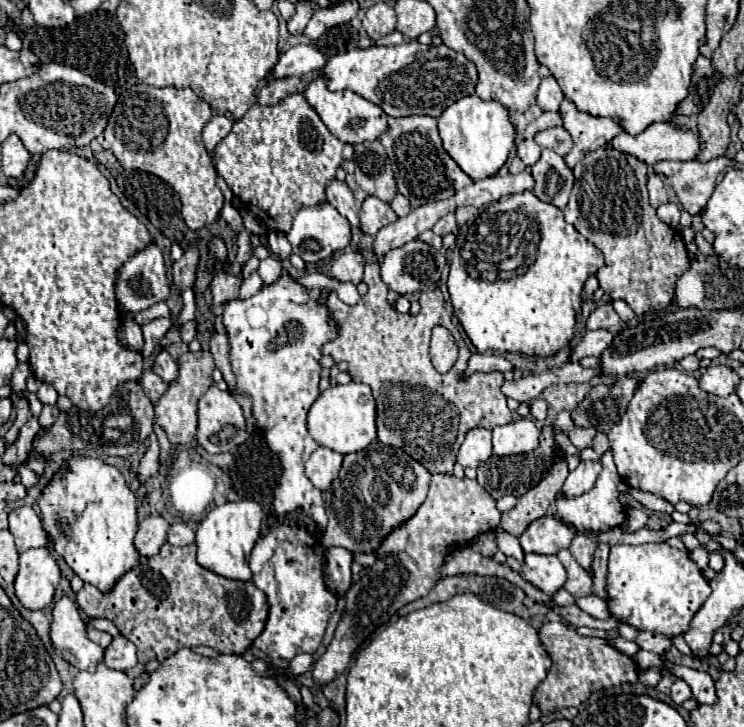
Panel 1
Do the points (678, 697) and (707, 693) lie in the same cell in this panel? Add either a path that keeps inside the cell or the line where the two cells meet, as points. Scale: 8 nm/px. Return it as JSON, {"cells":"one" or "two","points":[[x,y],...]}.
{"cells":"two","points":[[677,679],[682,679],[683,681],[685,681],[685,683],[689,684],[689,687],[691,687],[692,689],[693,698]]}

